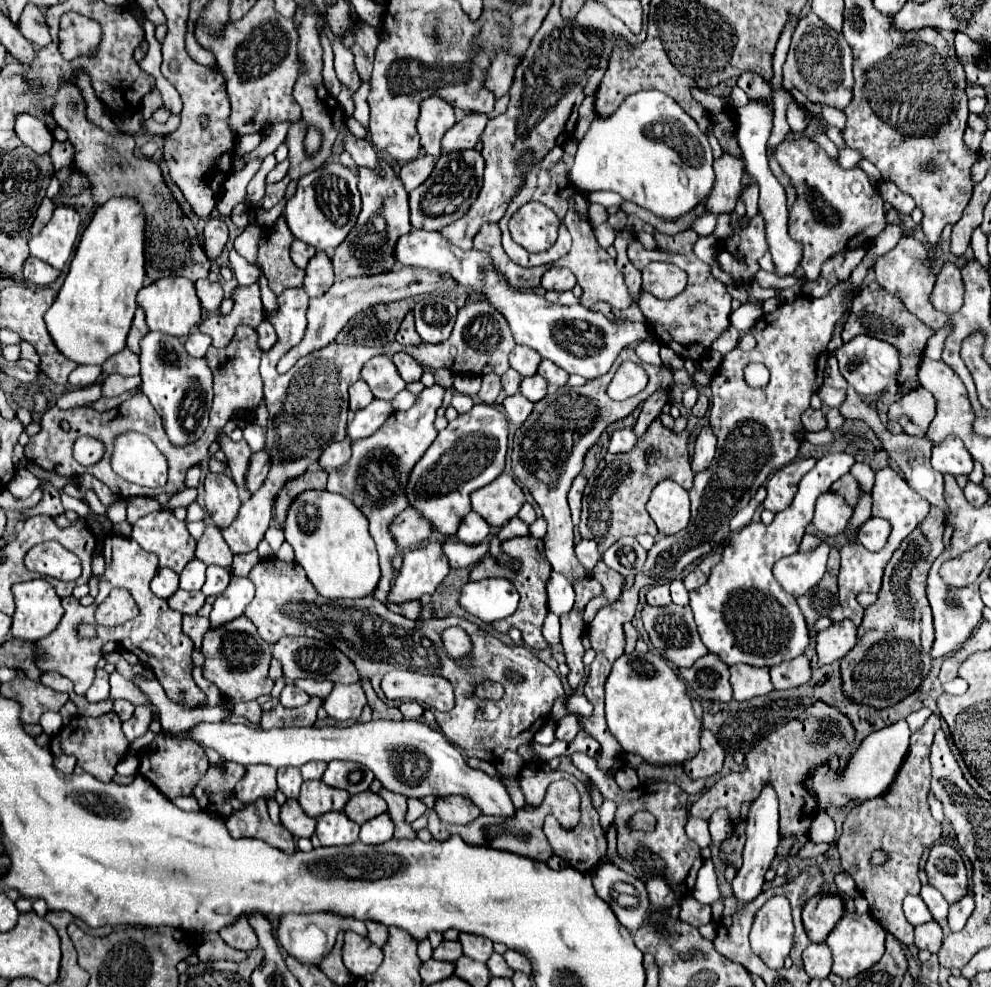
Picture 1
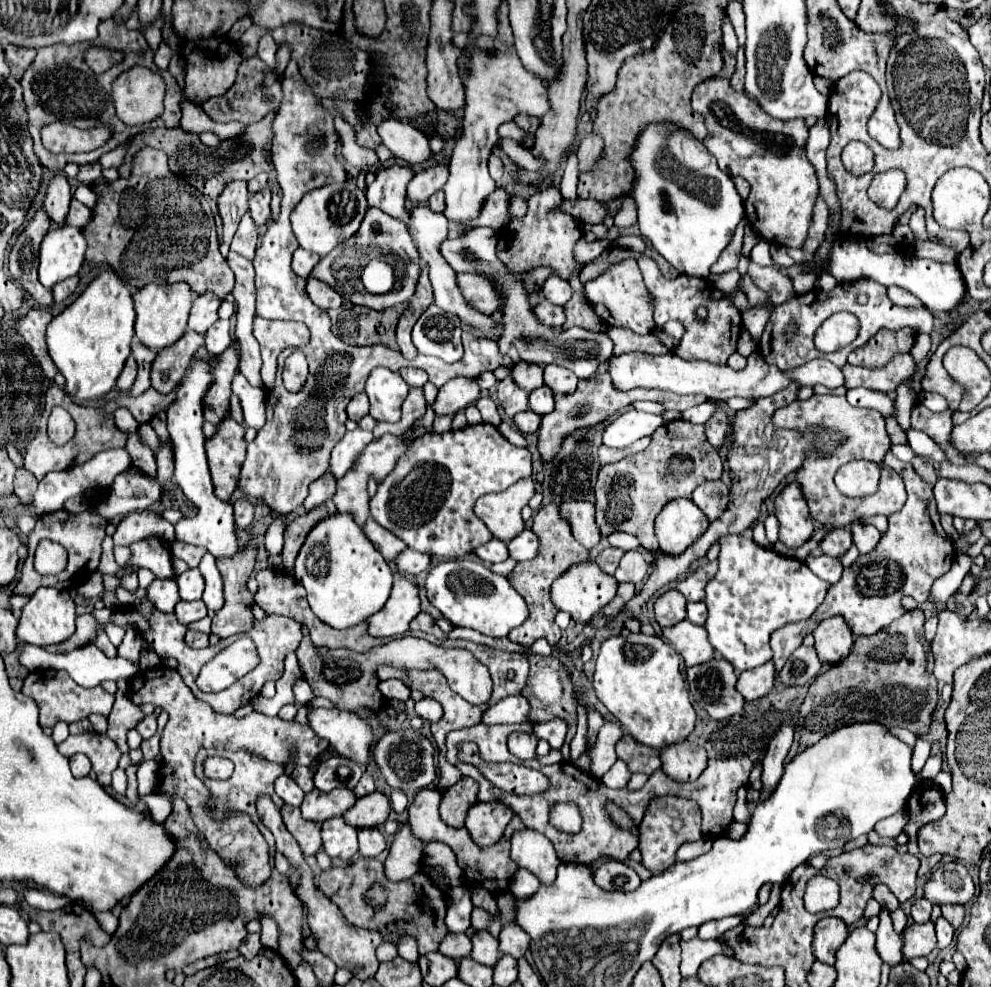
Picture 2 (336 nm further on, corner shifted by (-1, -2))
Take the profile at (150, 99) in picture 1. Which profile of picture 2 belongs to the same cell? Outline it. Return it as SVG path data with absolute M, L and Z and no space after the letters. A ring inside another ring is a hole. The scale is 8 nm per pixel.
M124 141L124 143L118 145L116 149L104 153L104 155L100 157L100 165L102 165L102 167L120 167L122 161L124 161L124 157L126 157L126 151L128 151L128 141Z

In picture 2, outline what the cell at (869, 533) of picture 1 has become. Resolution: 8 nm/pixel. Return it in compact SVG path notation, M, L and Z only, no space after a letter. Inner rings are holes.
M852 525L852 535L854 535L854 545L858 547L858 551L864 555L864 553L870 553L878 541L880 541L880 531L874 527L874 525Z

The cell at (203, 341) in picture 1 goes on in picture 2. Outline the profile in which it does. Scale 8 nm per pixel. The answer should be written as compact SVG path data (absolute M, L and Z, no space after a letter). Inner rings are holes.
M218 319L208 331L206 331L206 349L210 355L220 355L228 349L228 345L232 343L230 337L230 323L224 319Z

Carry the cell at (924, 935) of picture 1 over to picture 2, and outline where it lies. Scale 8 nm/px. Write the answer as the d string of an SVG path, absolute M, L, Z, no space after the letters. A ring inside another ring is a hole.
M912 923L908 929L904 929L904 955L906 959L914 957L928 957L936 949L936 933L934 923Z

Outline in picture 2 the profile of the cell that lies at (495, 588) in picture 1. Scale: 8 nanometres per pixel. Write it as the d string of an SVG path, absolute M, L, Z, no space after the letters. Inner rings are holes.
M452 559L452 561L438 563L428 573L426 593L428 593L430 603L452 625L470 627L470 629L476 629L476 631L488 635L488 637L506 637L514 627L522 625L528 617L528 607L526 607L524 599L508 583L508 579L492 573L484 563L476 563L476 561ZM478 589L484 589L484 593L476 595Z

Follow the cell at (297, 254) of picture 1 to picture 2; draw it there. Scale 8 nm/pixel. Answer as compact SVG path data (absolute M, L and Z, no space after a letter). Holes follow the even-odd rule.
M298 247L294 251L294 257L292 257L292 269L294 269L294 273L298 277L304 277L306 279L312 273L312 269L316 267L318 261L320 261L320 257L316 253L308 253L306 249Z

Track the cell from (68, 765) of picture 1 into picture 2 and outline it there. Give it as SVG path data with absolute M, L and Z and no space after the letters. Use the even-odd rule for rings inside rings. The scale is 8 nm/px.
M82 753L70 757L70 769L72 769L74 777L84 777L90 773L90 759Z

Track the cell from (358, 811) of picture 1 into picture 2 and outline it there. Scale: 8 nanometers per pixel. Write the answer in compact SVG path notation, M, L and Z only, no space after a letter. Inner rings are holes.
M374 791L370 795L364 795L356 801L354 807L350 807L342 817L356 829L364 827L380 827L390 815L390 801L386 795Z

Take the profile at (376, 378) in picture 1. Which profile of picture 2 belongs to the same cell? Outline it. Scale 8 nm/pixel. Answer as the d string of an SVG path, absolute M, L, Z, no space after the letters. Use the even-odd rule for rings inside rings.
M378 367L370 373L366 381L366 395L370 397L370 415L376 421L396 423L400 419L400 405L408 393L406 381L384 367Z

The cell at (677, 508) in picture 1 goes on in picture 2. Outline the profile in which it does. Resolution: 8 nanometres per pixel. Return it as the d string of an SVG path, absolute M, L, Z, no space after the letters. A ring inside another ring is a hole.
M690 499L668 501L656 517L660 551L678 555L708 529L710 521Z

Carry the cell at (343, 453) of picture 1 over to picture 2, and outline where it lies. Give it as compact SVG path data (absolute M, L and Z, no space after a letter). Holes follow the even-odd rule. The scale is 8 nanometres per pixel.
M330 471L324 473L322 477L318 477L310 485L310 493L308 493L306 501L304 501L304 507L306 509L314 509L314 507L322 505L326 499L330 499L336 493L336 485L338 485L338 479Z

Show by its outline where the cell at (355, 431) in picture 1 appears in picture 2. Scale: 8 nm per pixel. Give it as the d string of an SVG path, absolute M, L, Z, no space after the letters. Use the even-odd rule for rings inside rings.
M356 427L354 431L346 431L346 435L340 439L340 443L332 449L332 459L330 459L330 473L334 477L344 477L346 471L354 465L354 459L362 449L372 441L372 431L364 431Z

